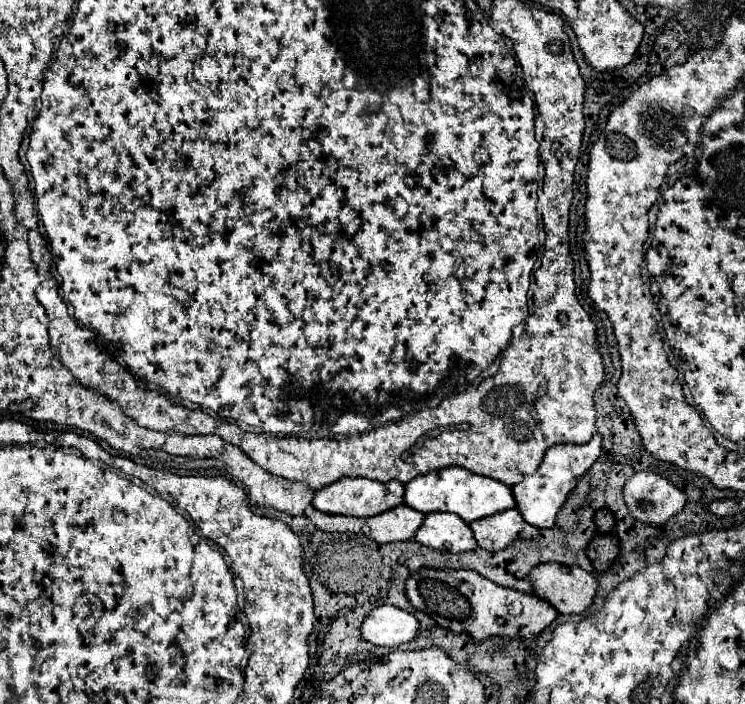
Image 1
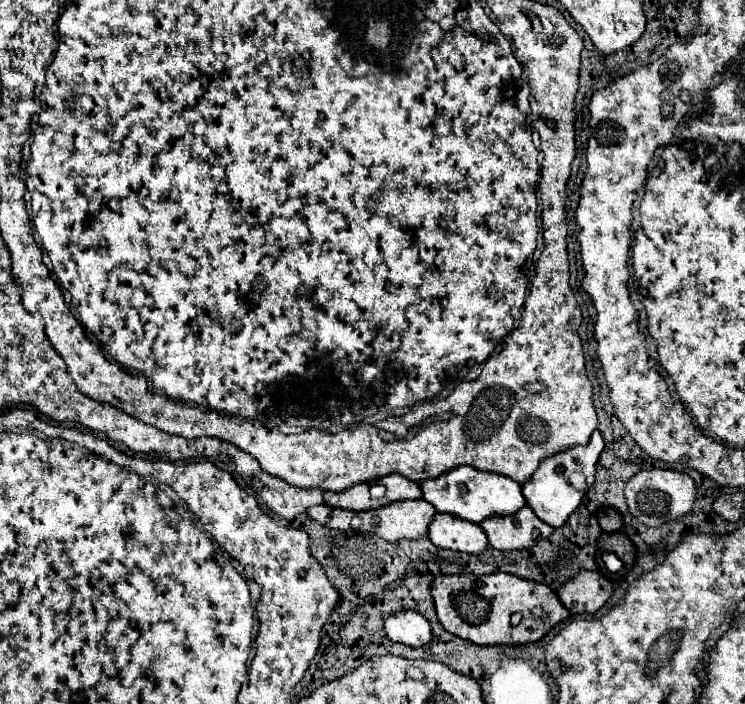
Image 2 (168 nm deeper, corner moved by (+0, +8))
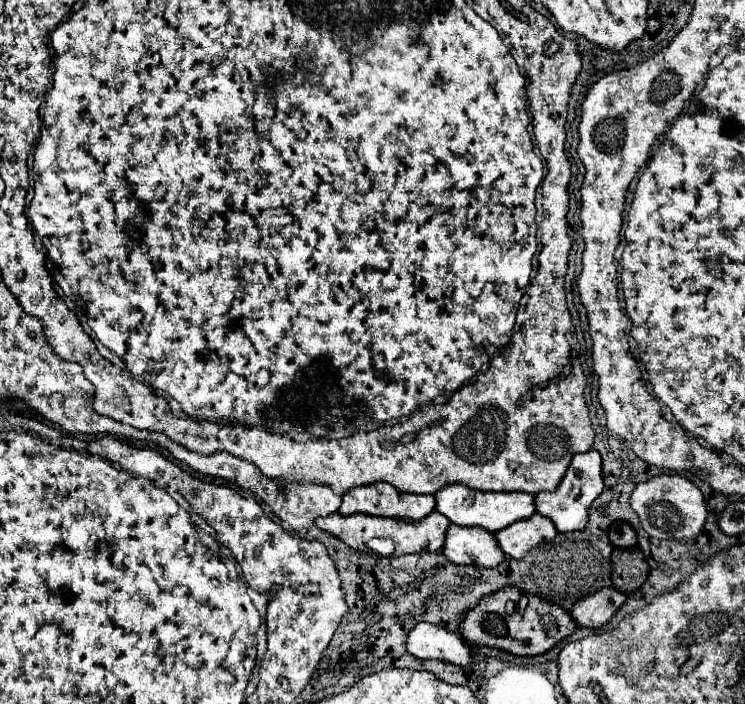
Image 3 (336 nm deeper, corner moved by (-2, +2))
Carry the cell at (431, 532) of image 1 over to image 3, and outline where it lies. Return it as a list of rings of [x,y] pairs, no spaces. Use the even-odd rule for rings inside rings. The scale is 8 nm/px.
[[[450,525],[446,531],[442,555],[458,565],[480,567],[494,567],[504,559],[492,533],[484,529],[462,529],[458,525]]]

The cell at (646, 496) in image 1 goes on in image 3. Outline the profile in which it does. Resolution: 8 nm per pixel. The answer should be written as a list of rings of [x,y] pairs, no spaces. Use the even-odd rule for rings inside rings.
[[[658,475],[638,483],[632,491],[630,507],[638,513],[644,531],[656,539],[692,539],[702,531],[708,515],[702,491],[680,475]]]

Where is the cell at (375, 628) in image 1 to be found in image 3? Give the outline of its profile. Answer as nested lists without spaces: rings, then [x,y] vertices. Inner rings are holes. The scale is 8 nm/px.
[[[418,623],[406,639],[406,651],[418,659],[440,659],[454,665],[468,665],[472,647],[458,633],[450,633],[430,623]]]

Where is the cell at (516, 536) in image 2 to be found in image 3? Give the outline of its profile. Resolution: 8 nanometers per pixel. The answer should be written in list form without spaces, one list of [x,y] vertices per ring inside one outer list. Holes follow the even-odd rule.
[[[534,513],[526,521],[518,521],[518,525],[510,525],[510,529],[502,529],[502,533],[494,533],[502,553],[512,559],[524,559],[532,547],[542,541],[552,541],[556,535],[554,523],[540,513]]]

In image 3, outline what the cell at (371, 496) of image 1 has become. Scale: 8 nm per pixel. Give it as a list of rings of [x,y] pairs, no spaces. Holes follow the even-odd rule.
[[[374,483],[348,491],[338,509],[340,515],[378,515],[396,519],[422,519],[434,509],[434,495],[402,493],[390,483]]]

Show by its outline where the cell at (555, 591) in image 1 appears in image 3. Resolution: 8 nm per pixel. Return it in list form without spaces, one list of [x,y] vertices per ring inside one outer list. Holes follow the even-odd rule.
[[[604,587],[604,589],[598,589],[596,593],[576,601],[576,605],[572,605],[572,609],[570,609],[570,615],[578,625],[598,629],[610,621],[610,617],[622,607],[624,601],[626,601],[624,593],[620,593],[612,587]]]

